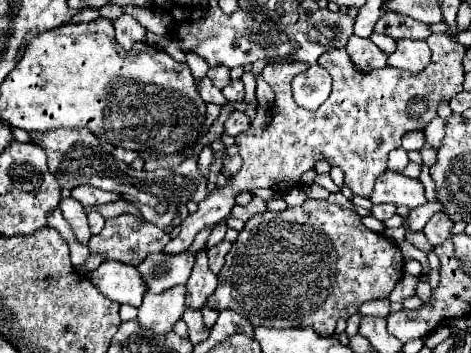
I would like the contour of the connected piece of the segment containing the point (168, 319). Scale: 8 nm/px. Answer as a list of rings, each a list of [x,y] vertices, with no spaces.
[[[174,287],[164,293],[146,293],[142,305],[138,307],[138,323],[154,333],[168,333],[172,325],[182,317],[186,307],[186,287]]]

